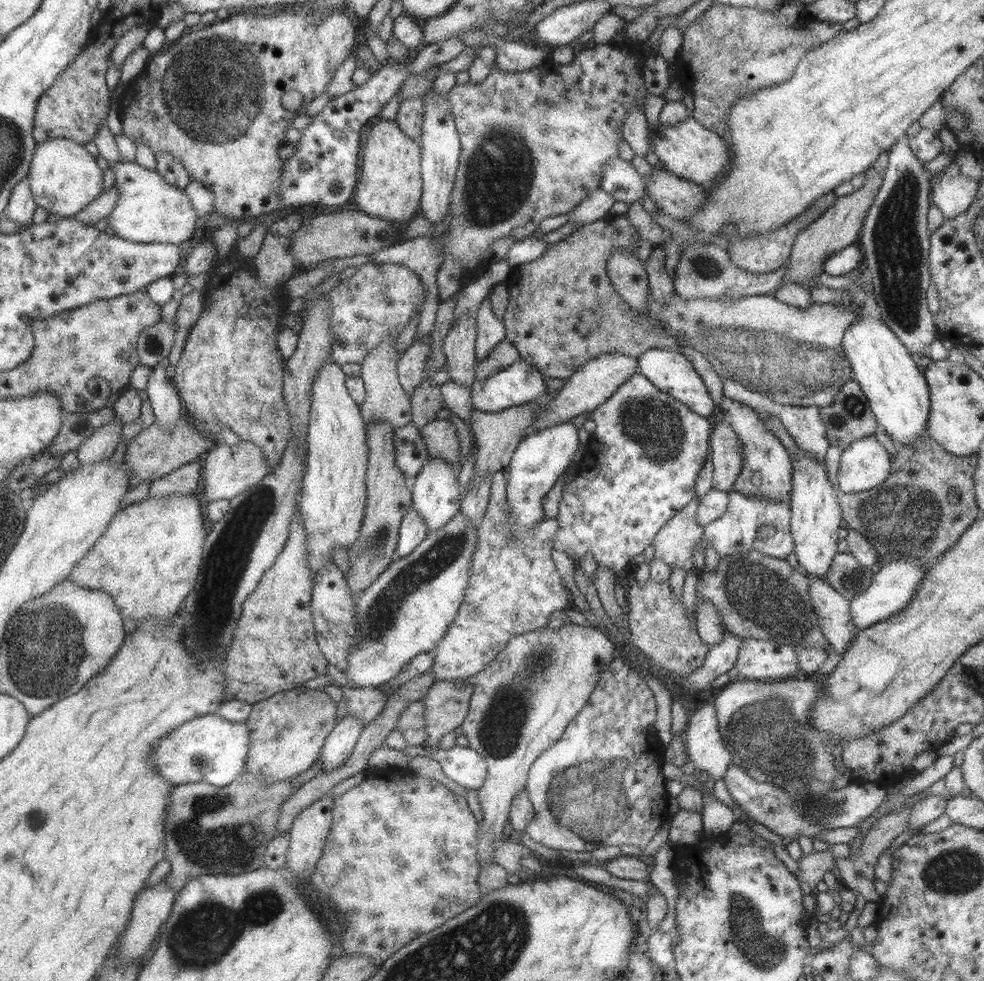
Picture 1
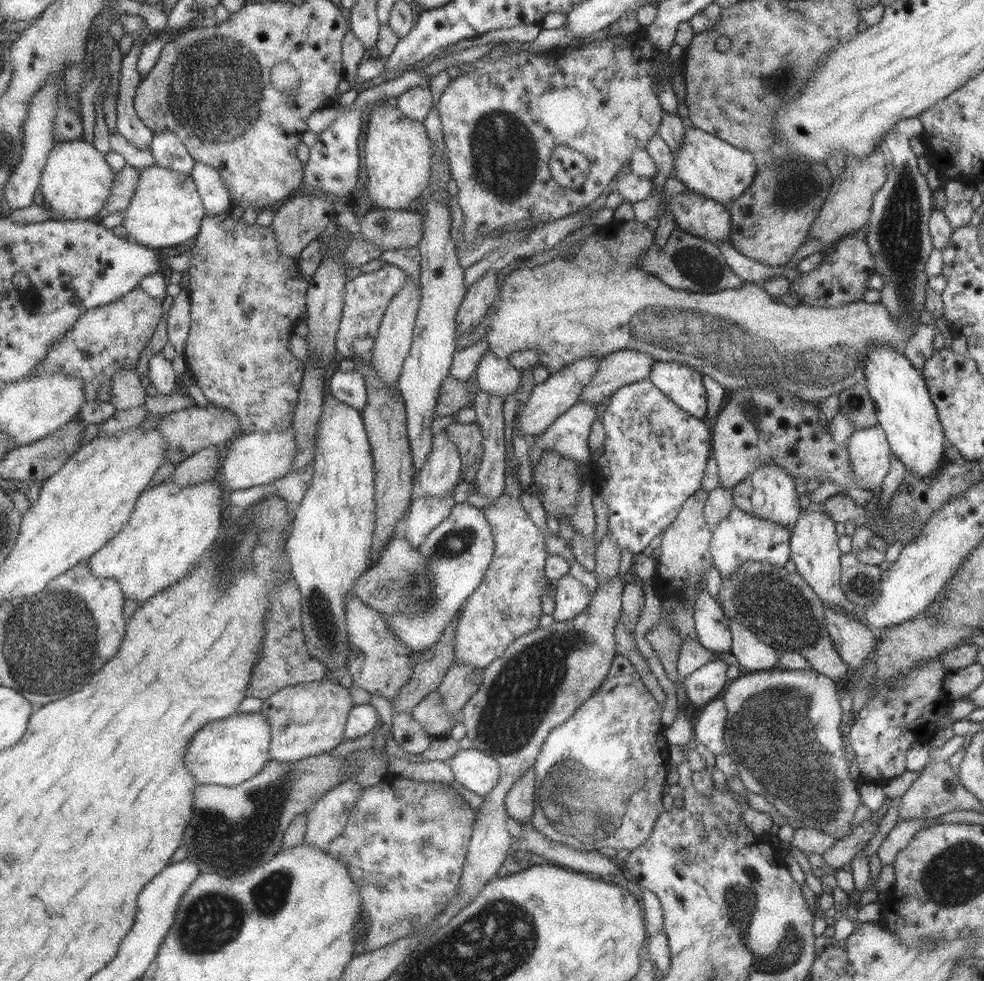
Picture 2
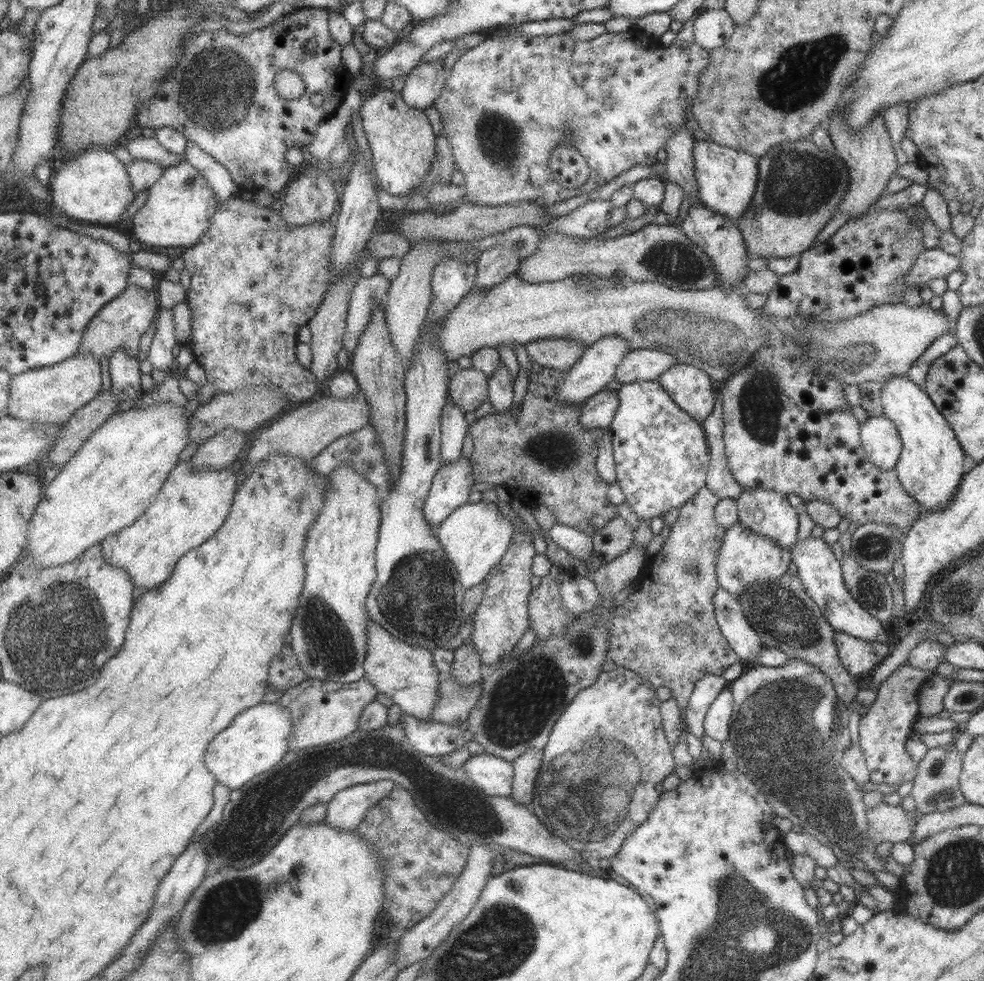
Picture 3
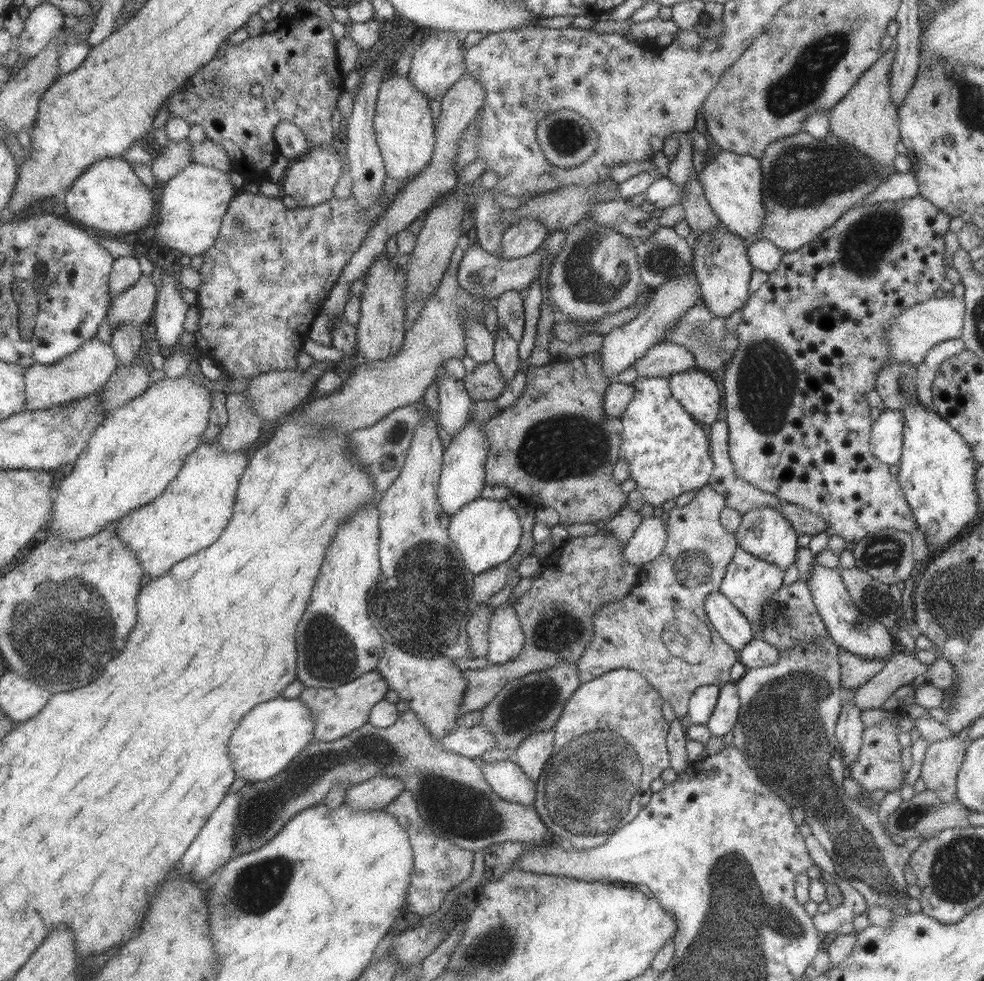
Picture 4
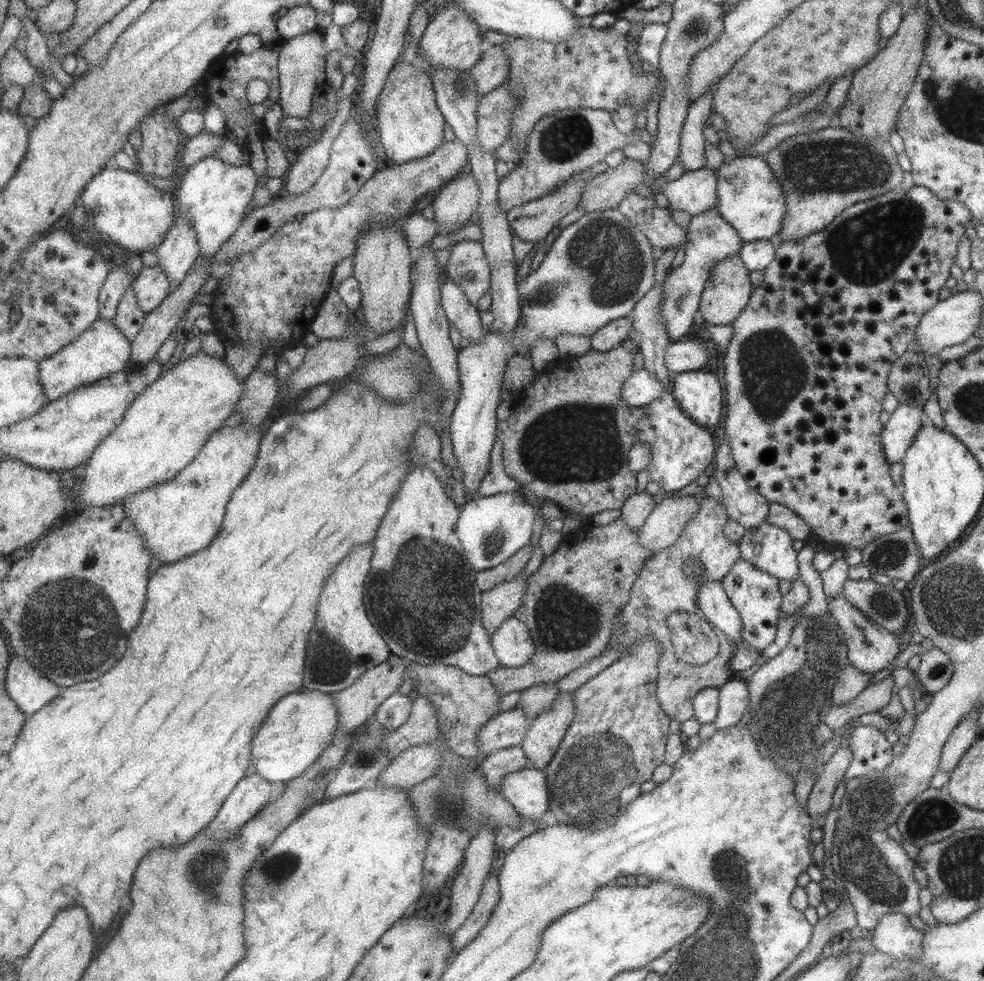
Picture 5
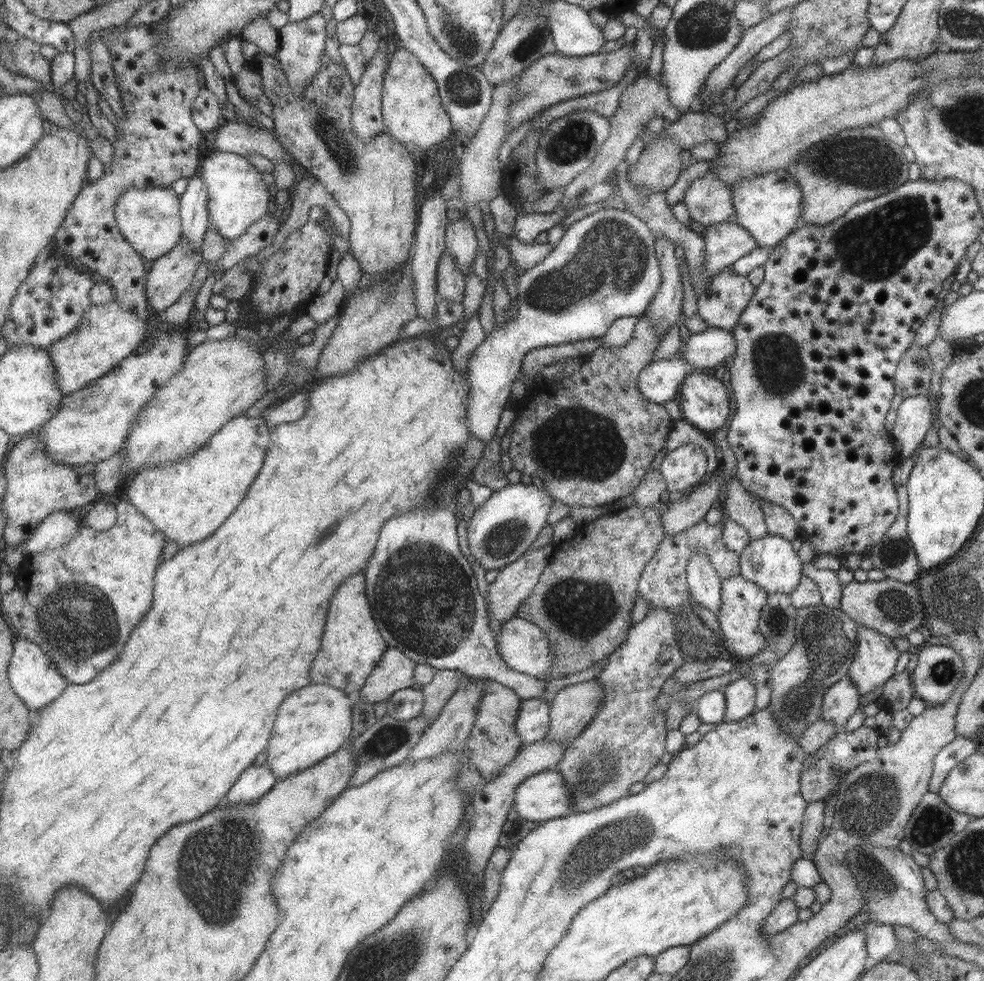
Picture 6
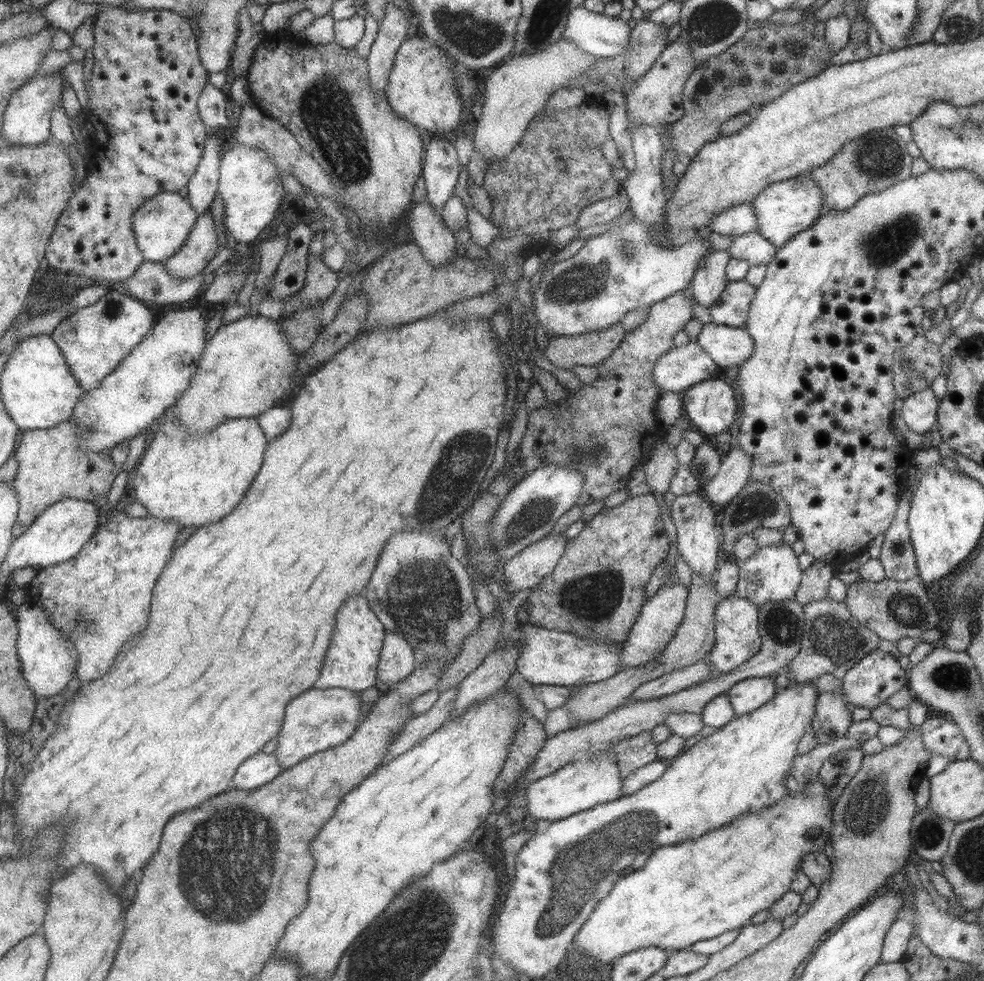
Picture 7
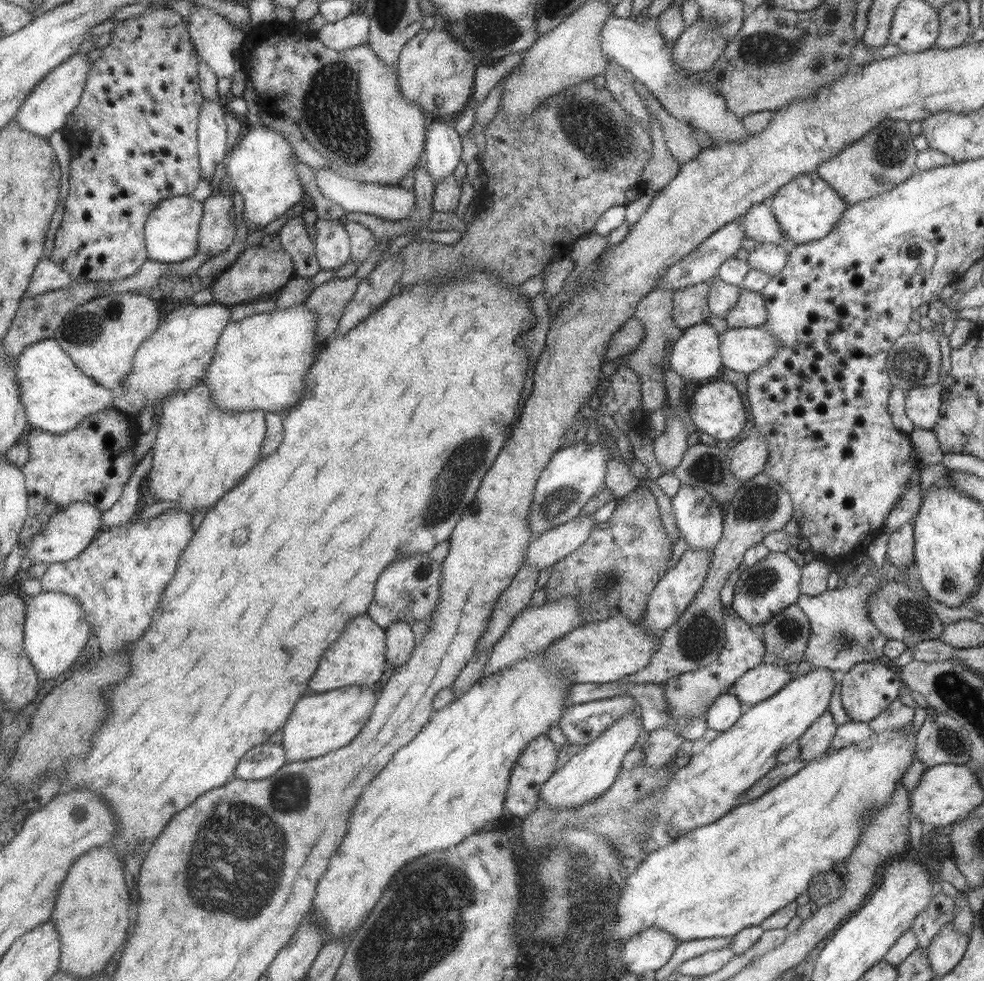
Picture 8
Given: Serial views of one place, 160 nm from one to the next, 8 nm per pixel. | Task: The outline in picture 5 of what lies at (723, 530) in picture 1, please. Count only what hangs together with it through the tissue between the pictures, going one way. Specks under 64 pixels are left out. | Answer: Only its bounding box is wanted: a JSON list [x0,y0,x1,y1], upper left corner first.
[720,559,782,650]

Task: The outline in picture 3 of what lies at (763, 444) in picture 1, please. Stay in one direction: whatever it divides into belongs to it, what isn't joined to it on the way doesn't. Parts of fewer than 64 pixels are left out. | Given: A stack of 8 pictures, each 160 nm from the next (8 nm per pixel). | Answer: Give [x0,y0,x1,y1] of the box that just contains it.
[734,488,799,551]

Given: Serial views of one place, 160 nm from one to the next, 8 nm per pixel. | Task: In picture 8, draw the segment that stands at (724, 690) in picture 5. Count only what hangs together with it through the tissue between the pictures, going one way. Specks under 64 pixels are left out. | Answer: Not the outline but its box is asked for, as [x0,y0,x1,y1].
[731,663,789,708]

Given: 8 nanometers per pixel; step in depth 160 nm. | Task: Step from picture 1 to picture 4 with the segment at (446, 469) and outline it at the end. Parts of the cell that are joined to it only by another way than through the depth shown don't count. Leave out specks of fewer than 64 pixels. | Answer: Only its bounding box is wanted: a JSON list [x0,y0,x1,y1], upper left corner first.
[438,374,475,438]

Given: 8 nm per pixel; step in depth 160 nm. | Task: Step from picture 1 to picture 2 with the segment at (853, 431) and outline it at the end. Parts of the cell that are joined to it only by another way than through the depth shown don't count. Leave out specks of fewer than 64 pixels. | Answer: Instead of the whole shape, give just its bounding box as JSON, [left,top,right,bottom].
[838,382,878,430]

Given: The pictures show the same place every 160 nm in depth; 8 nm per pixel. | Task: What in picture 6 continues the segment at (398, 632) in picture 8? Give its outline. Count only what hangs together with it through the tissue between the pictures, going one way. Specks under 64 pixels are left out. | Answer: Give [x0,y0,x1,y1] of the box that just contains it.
[354,647,417,704]

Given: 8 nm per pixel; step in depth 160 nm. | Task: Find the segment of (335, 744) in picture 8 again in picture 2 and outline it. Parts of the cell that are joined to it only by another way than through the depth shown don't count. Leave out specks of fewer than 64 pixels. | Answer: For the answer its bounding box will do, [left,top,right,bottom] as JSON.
[187,713,272,788]

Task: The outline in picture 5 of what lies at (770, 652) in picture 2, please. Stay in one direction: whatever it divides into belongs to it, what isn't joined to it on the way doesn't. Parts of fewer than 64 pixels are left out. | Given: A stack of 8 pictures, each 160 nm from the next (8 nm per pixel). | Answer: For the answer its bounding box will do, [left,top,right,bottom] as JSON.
[695,580,742,641]

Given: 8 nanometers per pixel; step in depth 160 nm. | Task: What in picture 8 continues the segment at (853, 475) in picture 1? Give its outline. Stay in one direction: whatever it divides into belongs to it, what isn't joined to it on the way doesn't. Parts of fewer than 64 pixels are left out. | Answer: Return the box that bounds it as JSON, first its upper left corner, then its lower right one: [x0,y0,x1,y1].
[904,384,941,430]

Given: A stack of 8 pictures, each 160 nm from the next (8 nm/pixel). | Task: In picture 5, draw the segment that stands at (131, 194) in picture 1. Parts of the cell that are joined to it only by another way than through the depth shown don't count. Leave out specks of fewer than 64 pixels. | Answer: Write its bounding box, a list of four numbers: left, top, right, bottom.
[174,155,259,257]

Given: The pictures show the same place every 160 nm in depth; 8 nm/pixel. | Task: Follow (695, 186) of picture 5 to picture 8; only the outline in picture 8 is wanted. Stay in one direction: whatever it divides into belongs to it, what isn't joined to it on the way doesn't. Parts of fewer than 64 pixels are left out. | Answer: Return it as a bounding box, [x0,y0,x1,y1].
[737,200,795,250]

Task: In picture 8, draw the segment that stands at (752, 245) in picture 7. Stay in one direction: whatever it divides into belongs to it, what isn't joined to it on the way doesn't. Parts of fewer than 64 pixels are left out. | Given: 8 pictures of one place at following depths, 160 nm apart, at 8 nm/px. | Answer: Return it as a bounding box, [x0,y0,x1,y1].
[747,242,788,276]

